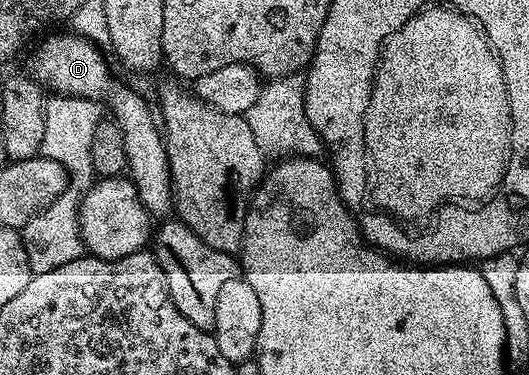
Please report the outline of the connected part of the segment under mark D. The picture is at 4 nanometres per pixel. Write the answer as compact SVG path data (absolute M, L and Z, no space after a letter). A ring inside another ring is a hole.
M77 33L49 35L47 34L33 48L35 51L30 59L29 74L37 79L43 88L50 90L51 87L51 92L75 95L77 99L101 101L108 111L110 106L110 111L114 114L111 115L113 122L117 123L118 128L124 133L126 171L140 201L151 216L166 215L169 211L171 214L175 210L174 187L170 183L170 162L166 152L166 140L160 130L155 112L154 115L150 112L149 105L132 88L125 87L124 84L114 80L114 75L110 72L101 49L94 44L97 42Z

